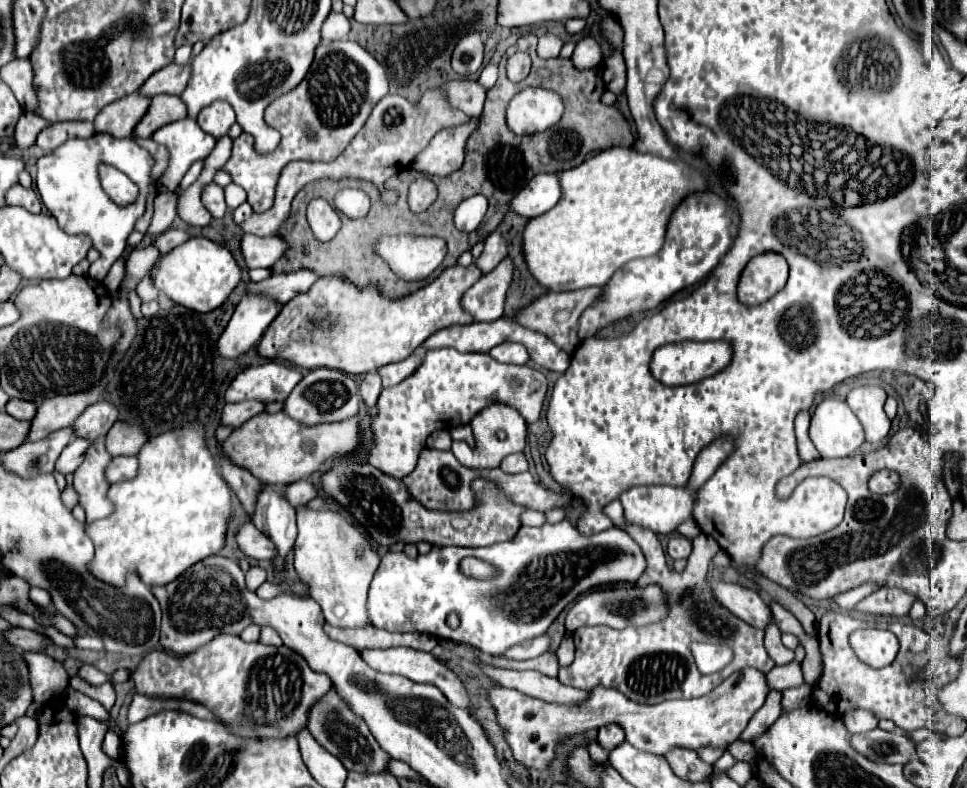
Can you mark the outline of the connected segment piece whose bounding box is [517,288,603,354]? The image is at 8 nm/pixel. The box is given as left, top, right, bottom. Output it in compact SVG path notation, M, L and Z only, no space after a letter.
M583 288L575 292L549 292L537 298L533 304L529 304L525 310L521 310L517 316L517 322L523 324L525 328L547 334L561 350L565 350L567 354L573 354L575 348L579 346L579 336L577 336L579 318L585 312L585 308L593 306L601 298L601 294L603 294L601 288Z

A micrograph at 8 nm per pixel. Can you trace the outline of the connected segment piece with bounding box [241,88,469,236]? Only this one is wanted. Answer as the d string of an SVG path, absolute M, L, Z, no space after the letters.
M431 88L423 94L421 102L409 104L403 96L393 96L387 94L371 112L371 116L367 118L365 126L361 128L361 132L355 136L355 140L349 144L349 148L333 162L289 162L283 172L281 178L277 182L277 192L275 192L275 204L271 210L261 212L261 214L253 214L249 220L245 220L241 224L241 228L247 234L255 234L255 236L277 236L279 228L283 226L283 222L289 218L289 210L291 210L291 202L295 198L295 194L309 182L319 180L319 178L343 178L343 176L353 176L353 178L361 178L361 180L371 180L373 184L377 184L379 188L383 186L383 182L393 176L395 172L407 168L415 156L421 154L421 150L425 150L425 146L429 144L429 140L445 126L457 126L467 122L469 116L463 114L457 108L449 108L449 102L445 98L443 92L439 92L439 88Z

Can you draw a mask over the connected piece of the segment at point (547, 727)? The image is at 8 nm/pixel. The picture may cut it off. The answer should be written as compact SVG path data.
M747 668L731 674L713 692L691 698L691 700L669 700L661 704L637 704L613 688L595 686L581 704L551 704L539 698L521 694L519 690L507 690L501 686L491 686L487 690L487 700L495 710L497 724L513 752L515 762L529 770L545 770L555 760L557 748L569 736L585 734L587 730L601 728L605 724L617 722L625 730L625 738L643 752L665 756L673 748L699 750L703 746L727 748L745 730L751 716L763 706L769 688L765 684L765 674L755 668Z

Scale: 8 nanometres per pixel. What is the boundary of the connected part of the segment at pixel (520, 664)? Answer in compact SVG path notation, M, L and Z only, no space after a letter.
M479 652L483 662L493 664L503 668L516 669L516 670L536 670L545 674L546 676L556 678L559 671L559 664L555 653L546 652L537 658L515 661L500 657L485 656L485 653Z

